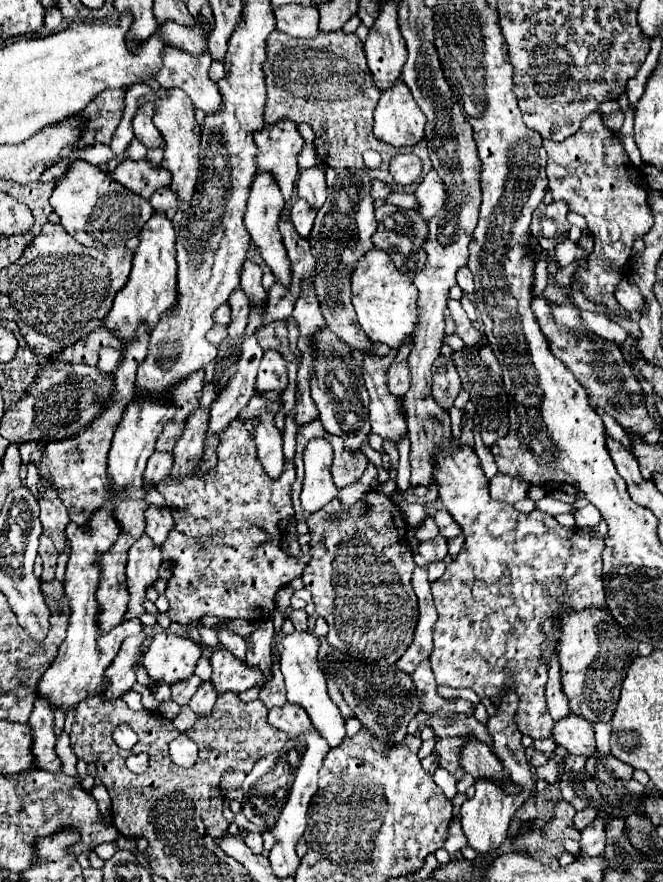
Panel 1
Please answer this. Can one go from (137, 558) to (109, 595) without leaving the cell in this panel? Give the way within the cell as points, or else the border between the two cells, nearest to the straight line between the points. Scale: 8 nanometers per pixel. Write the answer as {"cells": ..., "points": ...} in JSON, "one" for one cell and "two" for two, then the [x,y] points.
{"cells":"two","points":[[123,620],[124,615],[128,612],[128,607],[130,604],[130,592],[128,589],[126,577],[128,551],[137,540]]}

